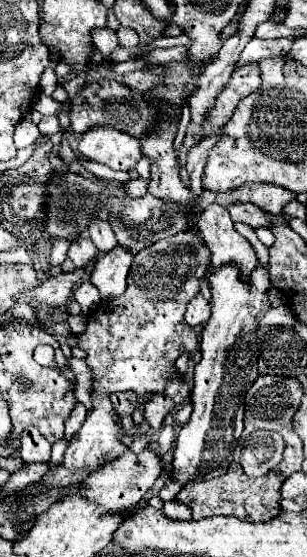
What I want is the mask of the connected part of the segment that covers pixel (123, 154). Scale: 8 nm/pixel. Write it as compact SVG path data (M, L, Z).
M97 126L83 134L79 152L113 170L133 170L141 156L141 142L109 126Z

